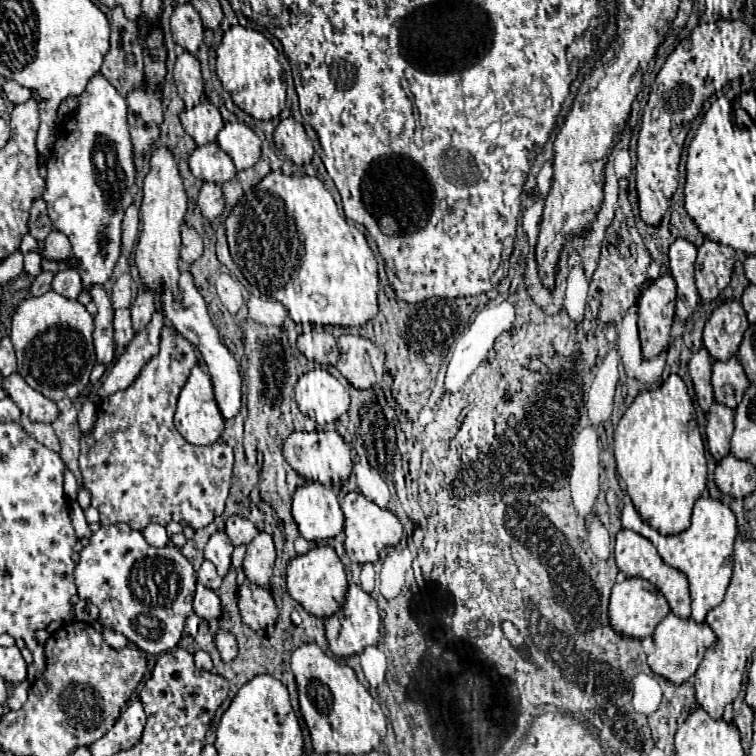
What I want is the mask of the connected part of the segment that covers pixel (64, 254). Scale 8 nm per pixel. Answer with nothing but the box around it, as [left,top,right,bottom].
[40,232,70,262]

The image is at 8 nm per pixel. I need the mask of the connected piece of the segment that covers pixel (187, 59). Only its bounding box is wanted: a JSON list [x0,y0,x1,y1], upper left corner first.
[174,52,204,108]

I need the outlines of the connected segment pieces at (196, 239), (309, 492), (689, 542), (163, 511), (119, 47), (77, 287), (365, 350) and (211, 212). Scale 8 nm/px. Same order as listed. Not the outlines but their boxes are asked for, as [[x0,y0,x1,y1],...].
[[180,226,202,264],[292,482,344,542],[622,496,736,622],[80,322,234,530],[100,8,144,94],[52,270,82,300],[336,334,382,388],[198,182,224,220]]

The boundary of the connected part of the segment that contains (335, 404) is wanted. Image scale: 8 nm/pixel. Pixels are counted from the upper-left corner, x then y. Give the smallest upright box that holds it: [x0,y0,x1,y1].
[294,368,350,426]

